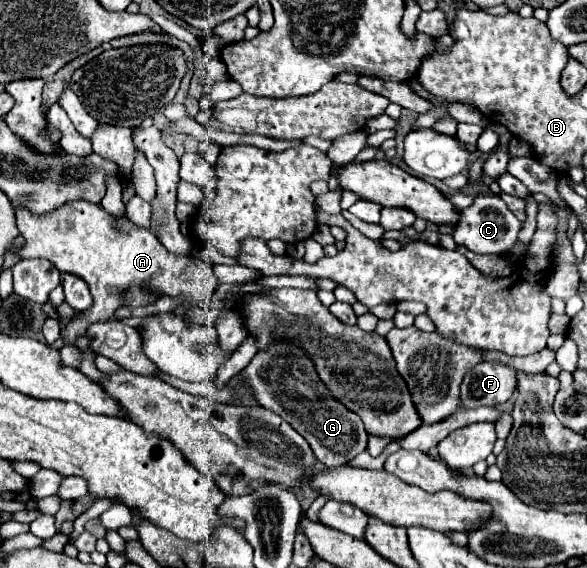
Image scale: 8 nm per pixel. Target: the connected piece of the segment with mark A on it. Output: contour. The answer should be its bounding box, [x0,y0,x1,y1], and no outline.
[16,201,218,345]

